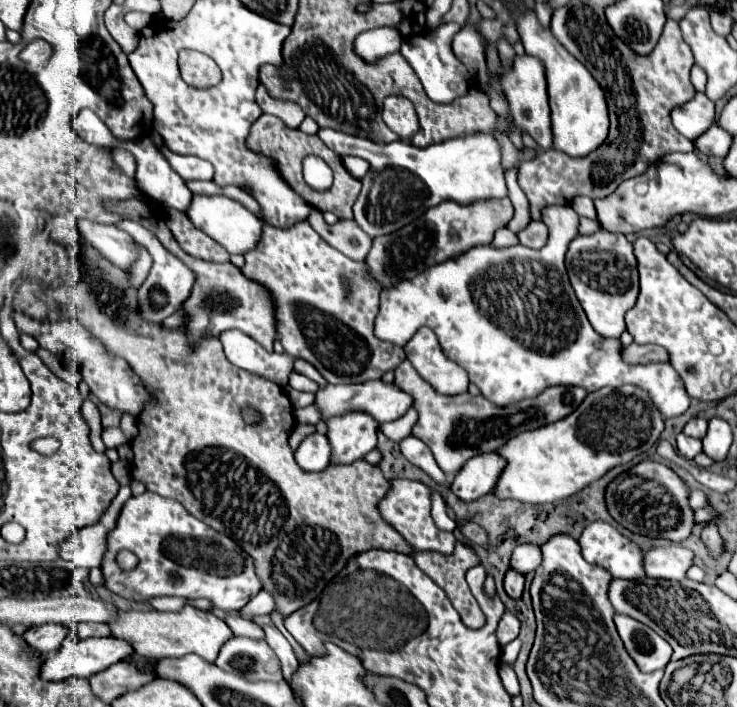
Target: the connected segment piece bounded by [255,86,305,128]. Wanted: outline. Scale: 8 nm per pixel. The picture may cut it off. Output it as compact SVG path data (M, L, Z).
M263 86L257 88L255 100L263 114L273 114L273 116L281 118L285 122L285 126L289 126L289 128L299 128L299 124L305 118L305 112L295 102L283 102L283 100L269 98L269 94L265 94Z

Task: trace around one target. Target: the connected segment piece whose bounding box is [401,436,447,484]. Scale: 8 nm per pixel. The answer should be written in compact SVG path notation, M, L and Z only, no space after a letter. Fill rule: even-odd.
M409 436L409 438L401 444L401 450L403 450L403 454L407 456L407 460L411 460L415 466L419 466L421 470L425 470L435 482L439 482L439 484L445 484L445 482L447 482L443 470L441 470L441 468L437 466L437 462L433 460L431 450L429 450L419 438ZM409 444L411 444L411 448L409 448Z

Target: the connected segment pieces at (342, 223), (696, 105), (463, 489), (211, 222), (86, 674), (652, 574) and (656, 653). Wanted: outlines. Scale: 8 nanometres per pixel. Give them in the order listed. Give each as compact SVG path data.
M311 210L309 224L321 234L321 238L333 246L335 250L341 250L341 254L349 256L351 260L363 260L371 250L371 236L361 232L355 220L339 220L337 224L329 226L323 220L323 214L319 210Z
M697 92L689 102L685 102L683 106L677 106L671 118L673 118L673 126L685 138L697 140L713 124L715 106L703 92Z
M499 452L477 454L469 458L469 462L457 472L451 490L465 502L477 500L493 490L505 464L507 460L501 458Z
M195 194L191 198L191 204L186 214L195 228L203 230L207 236L211 236L221 246L225 246L225 250L229 250L229 254L247 254L247 252L255 250L257 244L261 242L263 222L257 216L253 216L241 202L227 198L223 194L213 194L213 196Z
M67 638L61 646L61 650L57 654L49 654L43 662L41 668L41 676L49 678L49 680L61 680L61 678L69 678L69 676L79 676L79 678L91 678L93 674L107 670L109 666L129 658L131 654L135 654L133 646L127 640L121 638L87 638L87 640L71 640Z
M671 544L663 548L651 548L643 554L643 568L649 578L663 580L683 580L687 570L693 566L695 554L681 544Z
M617 614L615 624L629 656L635 660L641 672L659 670L671 660L671 646L649 626L625 614Z

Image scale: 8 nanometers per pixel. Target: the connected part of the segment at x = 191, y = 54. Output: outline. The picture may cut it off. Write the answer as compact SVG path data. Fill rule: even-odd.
M182 50L178 57L181 78L193 88L211 88L219 84L221 70L219 66L205 54L195 50Z

